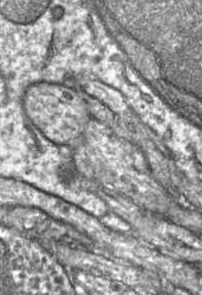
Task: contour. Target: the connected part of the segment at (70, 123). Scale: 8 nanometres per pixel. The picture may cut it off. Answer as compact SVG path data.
M37 82L30 85L23 98L26 115L43 135L61 148L73 148L82 138L85 126L90 120L88 105L74 88L63 84Z

